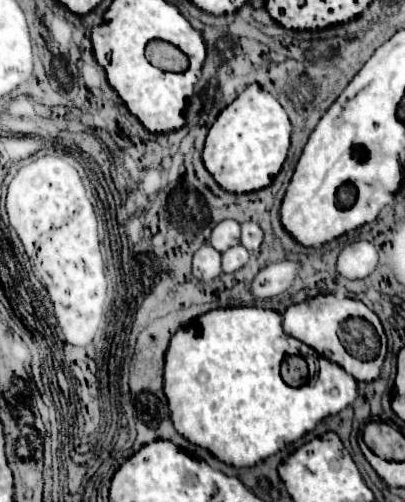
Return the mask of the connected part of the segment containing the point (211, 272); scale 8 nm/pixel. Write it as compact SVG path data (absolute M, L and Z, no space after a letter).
M205 244L197 250L193 256L193 276L199 278L201 282L209 282L221 274L221 254Z

